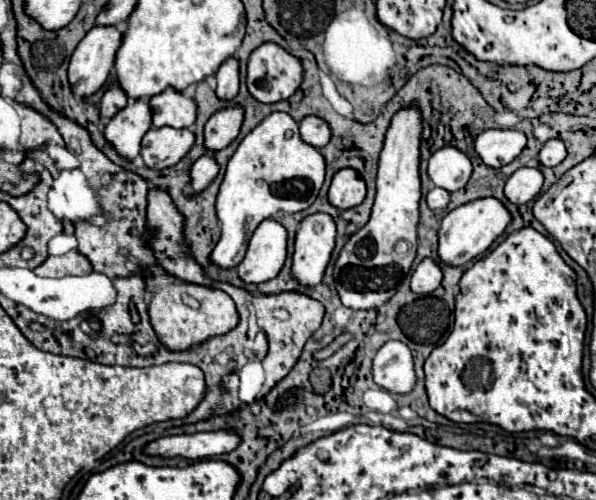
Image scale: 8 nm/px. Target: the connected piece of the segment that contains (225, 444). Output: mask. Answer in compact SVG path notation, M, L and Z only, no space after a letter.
M220 429L210 433L172 435L162 437L146 445L148 455L162 457L186 457L186 459L208 459L234 451L240 445L240 435L234 429Z

